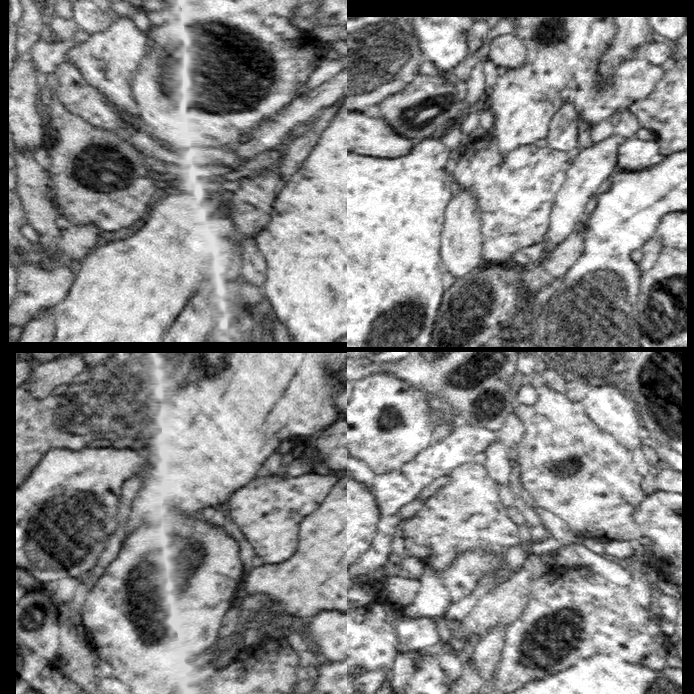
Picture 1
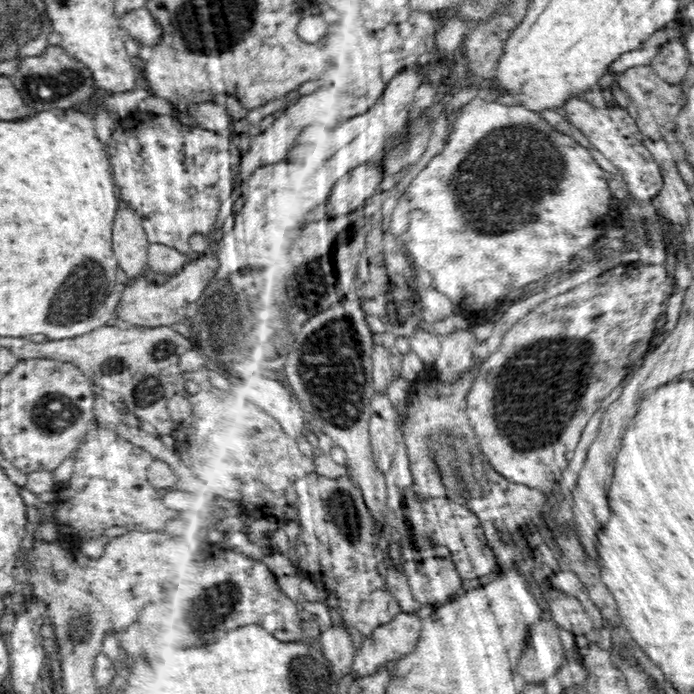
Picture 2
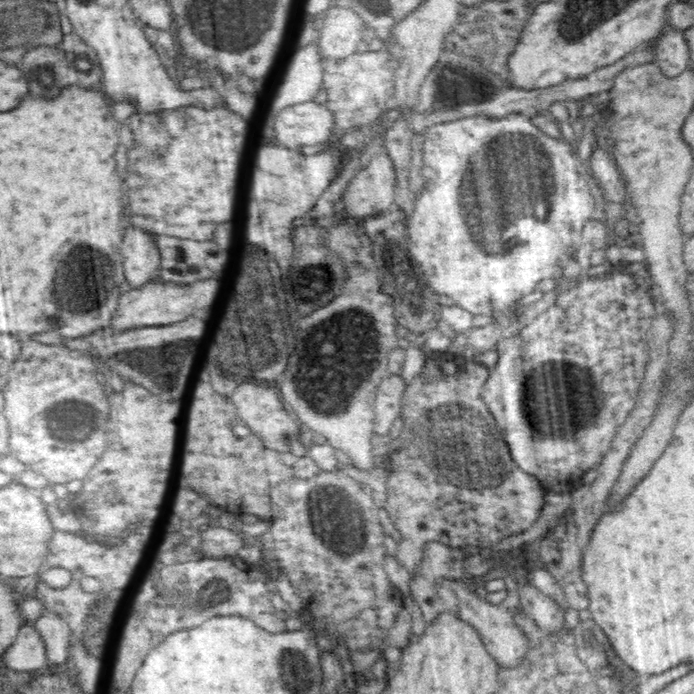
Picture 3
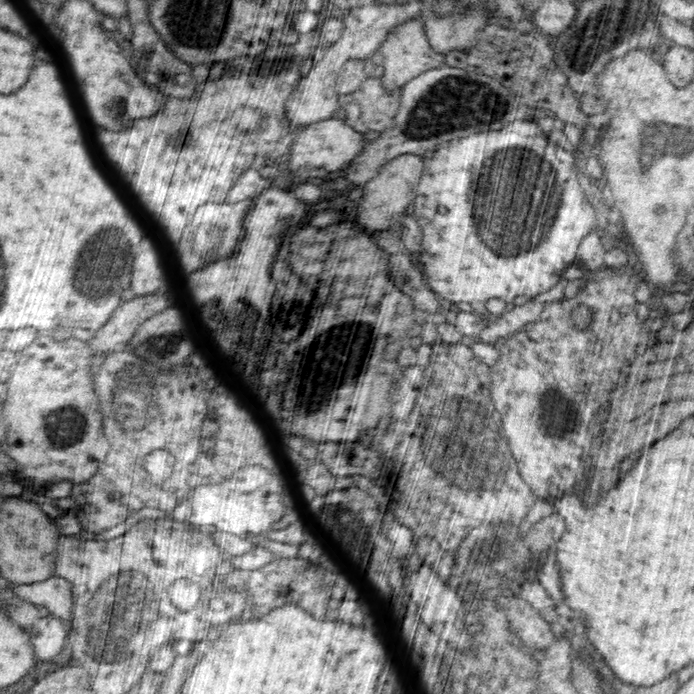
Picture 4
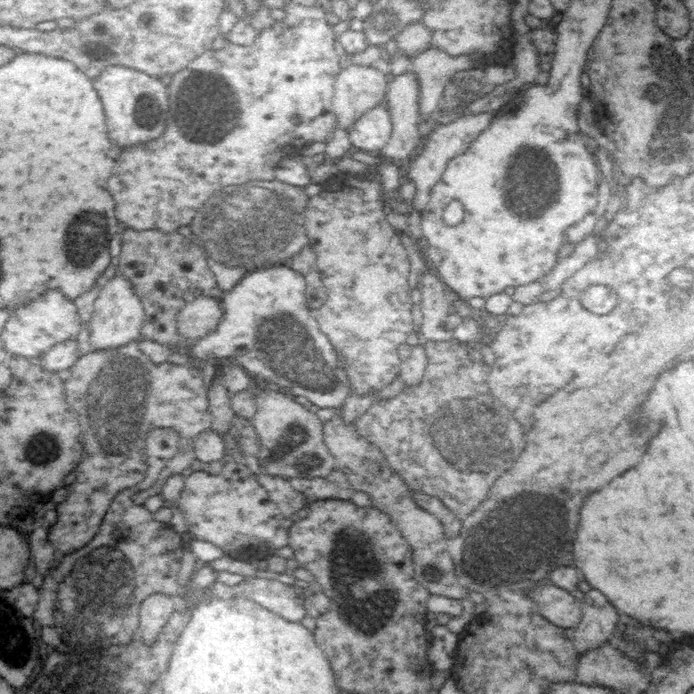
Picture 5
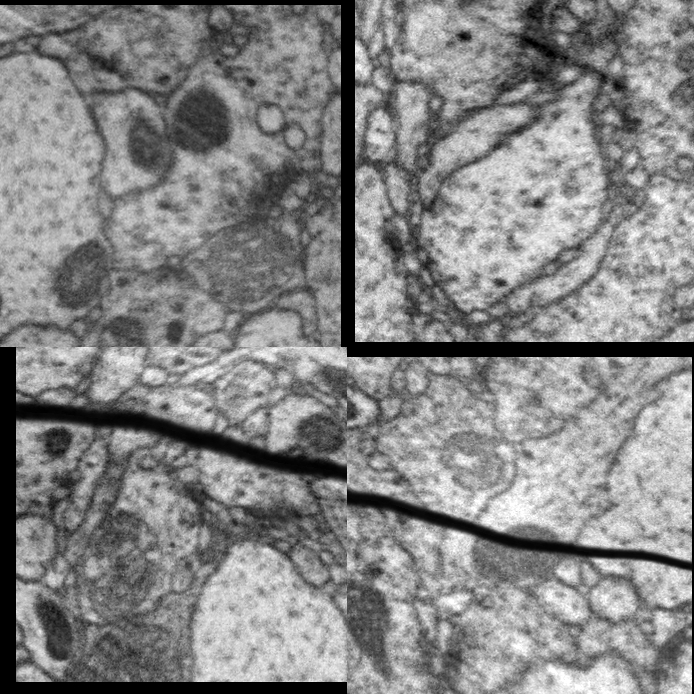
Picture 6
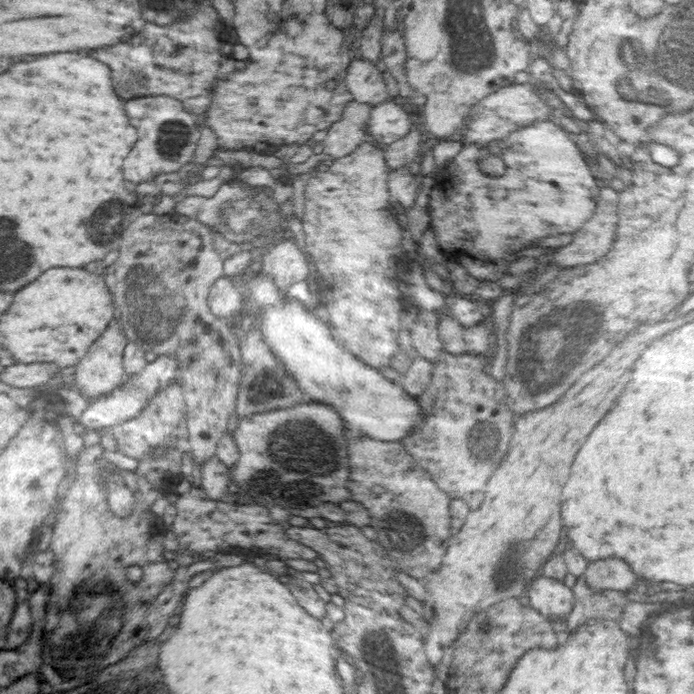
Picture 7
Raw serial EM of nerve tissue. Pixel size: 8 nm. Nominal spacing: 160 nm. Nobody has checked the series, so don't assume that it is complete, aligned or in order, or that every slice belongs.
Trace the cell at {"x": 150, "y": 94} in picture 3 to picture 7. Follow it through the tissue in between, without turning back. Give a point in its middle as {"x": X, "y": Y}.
{"x": 168, "y": 138}

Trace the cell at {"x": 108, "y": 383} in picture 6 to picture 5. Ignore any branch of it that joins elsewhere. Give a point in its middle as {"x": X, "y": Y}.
{"x": 119, "y": 317}

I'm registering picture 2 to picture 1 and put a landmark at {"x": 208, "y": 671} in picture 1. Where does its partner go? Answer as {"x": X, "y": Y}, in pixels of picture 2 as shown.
{"x": 552, "y": 296}

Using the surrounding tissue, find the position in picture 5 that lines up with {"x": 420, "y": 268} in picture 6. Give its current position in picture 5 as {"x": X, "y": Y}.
{"x": 426, "y": 250}

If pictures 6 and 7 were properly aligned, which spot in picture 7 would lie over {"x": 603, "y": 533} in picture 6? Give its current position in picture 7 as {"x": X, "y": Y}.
{"x": 587, "y": 499}

